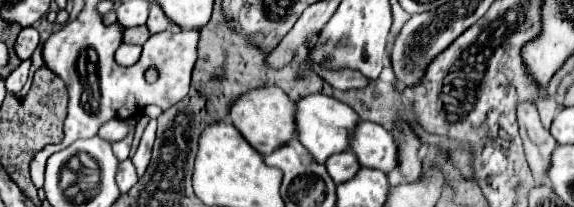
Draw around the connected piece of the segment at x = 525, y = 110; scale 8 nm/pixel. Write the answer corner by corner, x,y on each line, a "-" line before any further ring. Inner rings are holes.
529,102
519,104
517,120
519,120
529,168
533,170
533,176
541,182
549,172
549,156
553,154
553,148
557,148
557,142
541,126
537,108
533,104
529,104

